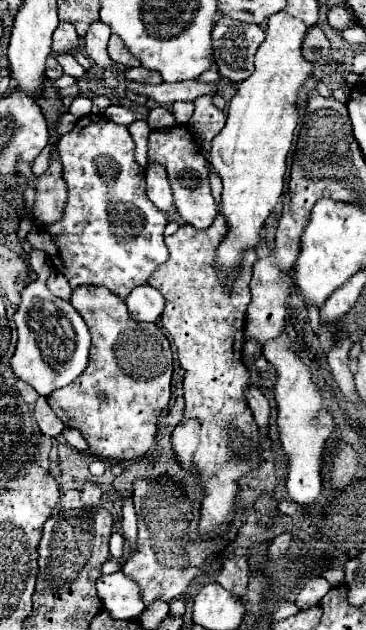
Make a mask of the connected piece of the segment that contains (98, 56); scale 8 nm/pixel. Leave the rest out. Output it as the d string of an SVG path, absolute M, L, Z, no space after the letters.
M96 20L90 24L84 40L86 40L86 54L100 66L100 68L110 68L114 62L108 56L107 45L112 32L109 26L104 26L104 22Z

